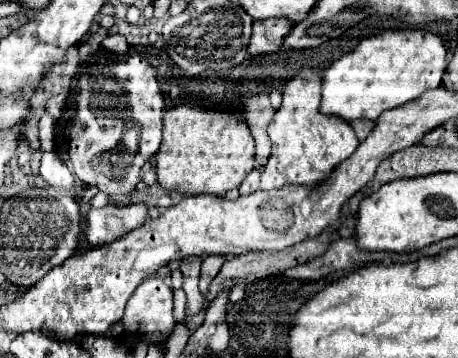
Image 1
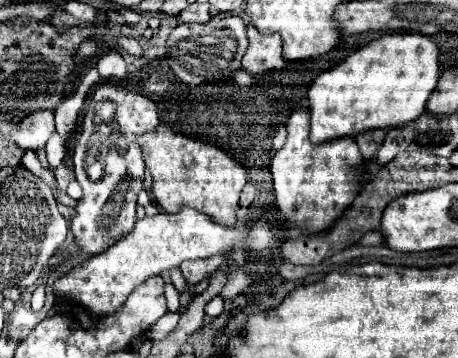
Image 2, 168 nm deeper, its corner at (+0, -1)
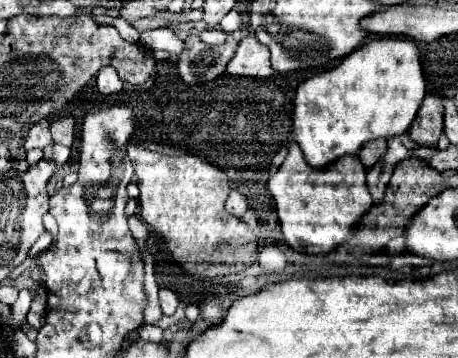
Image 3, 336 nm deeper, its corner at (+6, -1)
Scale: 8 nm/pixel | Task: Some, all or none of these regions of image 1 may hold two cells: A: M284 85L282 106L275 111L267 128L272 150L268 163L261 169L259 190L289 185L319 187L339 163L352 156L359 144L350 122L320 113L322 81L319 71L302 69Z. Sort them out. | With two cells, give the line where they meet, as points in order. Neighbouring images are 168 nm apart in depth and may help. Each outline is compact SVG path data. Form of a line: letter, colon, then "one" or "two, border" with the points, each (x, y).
A: one

